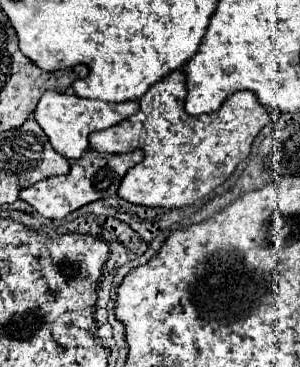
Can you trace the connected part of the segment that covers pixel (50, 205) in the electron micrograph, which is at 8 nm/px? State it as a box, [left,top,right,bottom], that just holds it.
[21,150,145,220]

